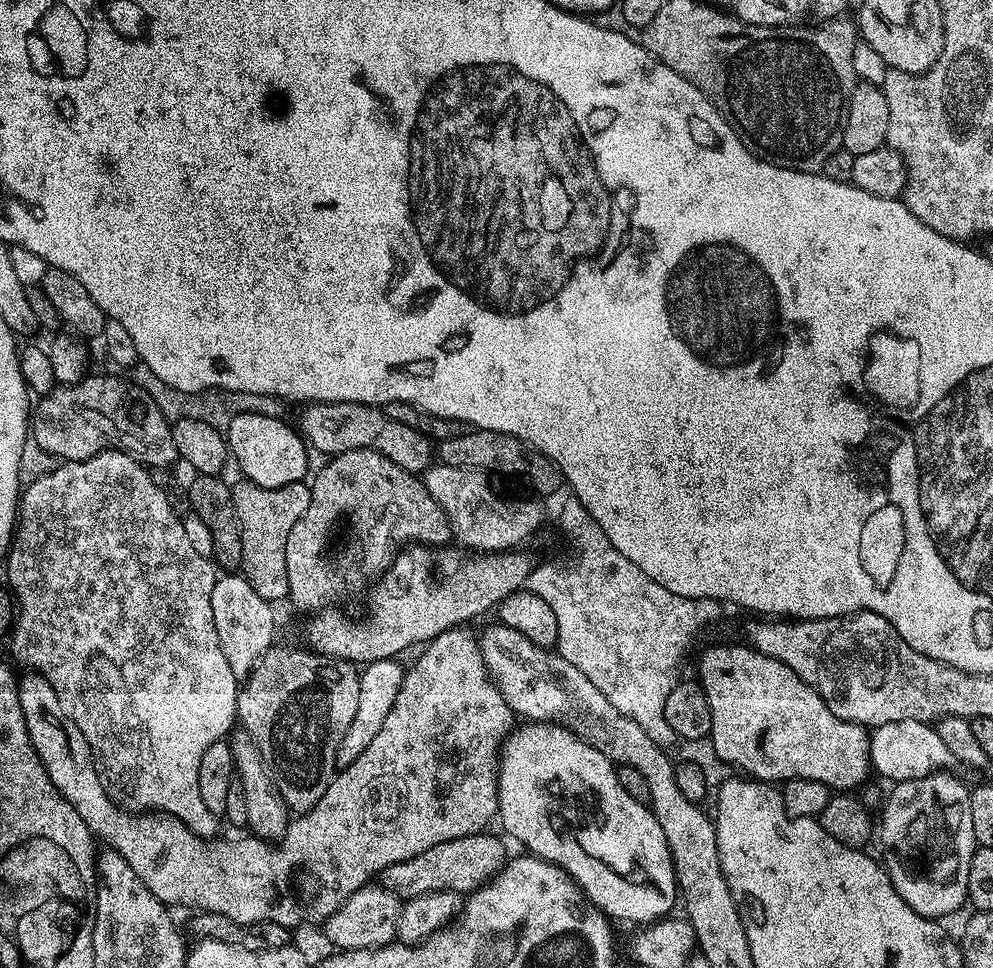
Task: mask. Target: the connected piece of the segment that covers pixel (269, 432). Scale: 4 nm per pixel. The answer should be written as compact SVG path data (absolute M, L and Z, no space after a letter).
M263 410L250 414L238 414L226 429L228 451L231 459L240 467L239 475L252 484L277 488L301 483L309 475L309 445L295 427L276 416L267 416Z

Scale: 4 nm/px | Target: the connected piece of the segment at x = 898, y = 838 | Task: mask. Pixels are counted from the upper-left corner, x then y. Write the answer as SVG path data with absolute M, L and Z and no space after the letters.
M941 770L939 772L930 772L928 776L918 778L917 780L901 780L893 783L892 793L886 796L883 801L882 809L884 813L878 816L878 840L880 836L880 844L884 847L884 860L882 859L882 867L892 880L892 885L898 890L898 894L907 904L912 907L915 912L923 916L931 916L933 918L941 918L940 916L948 916L951 912L956 912L960 907L965 907L968 898L968 879L970 878L970 858L974 858L977 850L976 839L974 838L974 821L970 818L970 802L968 801L969 785L964 785L956 776L951 776L952 772Z

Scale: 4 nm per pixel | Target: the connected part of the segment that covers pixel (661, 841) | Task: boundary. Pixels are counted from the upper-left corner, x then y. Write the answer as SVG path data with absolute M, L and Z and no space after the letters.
M524 722L515 730L508 733L507 740L503 741L500 749L500 767L496 773L498 782L498 813L499 823L504 823L504 828L520 844L525 844L531 855L539 856L541 860L549 860L557 864L580 889L583 899L591 907L601 911L605 916L616 920L629 920L636 926L651 926L657 920L663 920L669 915L672 903L677 903L678 889L676 887L676 871L672 865L672 855L666 842L666 834L662 834L662 826L658 826L658 818L652 813L651 807L645 801L630 798L626 790L622 790L622 782L618 782L616 773L617 765L608 759L594 746L587 744L580 736L575 736L569 728L563 728L560 724L545 724L543 722Z

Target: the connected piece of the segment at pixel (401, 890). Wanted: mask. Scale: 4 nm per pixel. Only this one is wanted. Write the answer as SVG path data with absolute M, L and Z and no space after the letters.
M485 830L466 838L454 838L454 842L438 842L438 846L430 846L430 850L422 850L422 854L418 854L414 858L406 858L406 862L391 864L388 869L380 873L378 877L379 887L388 888L404 902L414 899L418 895L426 895L431 892L471 894L496 877L506 863L503 842L498 837L491 836L490 833L491 831Z

